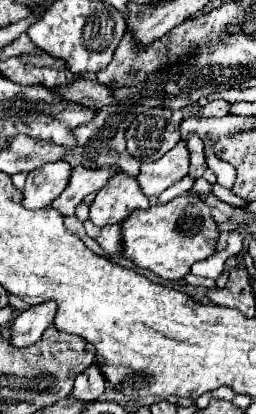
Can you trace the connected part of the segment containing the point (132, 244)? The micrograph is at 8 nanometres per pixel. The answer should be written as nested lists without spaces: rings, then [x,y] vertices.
[[[182,194],[174,200],[170,200],[168,204],[154,204],[146,210],[136,208],[136,212],[132,212],[120,226],[122,226],[122,258],[128,258],[130,262],[134,262],[136,266],[150,270],[152,274],[164,278],[164,280],[178,280],[184,278],[190,272],[190,266],[196,260],[204,260],[208,256],[214,254],[214,246],[218,242],[218,230],[216,230],[216,222],[210,218],[210,212],[204,212],[204,202],[196,196],[190,194]]]

